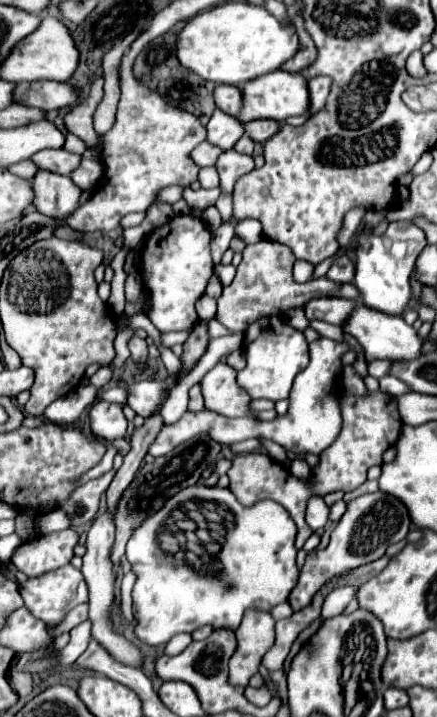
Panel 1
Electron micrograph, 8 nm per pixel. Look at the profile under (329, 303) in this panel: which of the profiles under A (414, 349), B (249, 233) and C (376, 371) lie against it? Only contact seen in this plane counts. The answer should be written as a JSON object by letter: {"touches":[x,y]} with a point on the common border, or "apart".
{"A":{"touches":[350,314]},"B":"apart","C":"apart"}

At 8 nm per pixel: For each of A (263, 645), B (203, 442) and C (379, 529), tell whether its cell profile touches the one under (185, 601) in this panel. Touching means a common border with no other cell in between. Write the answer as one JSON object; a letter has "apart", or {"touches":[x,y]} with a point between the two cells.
{"A":{"touches":[246,610]},"B":{"touches":[154,512]},"C":{"touches":[294,586]}}

